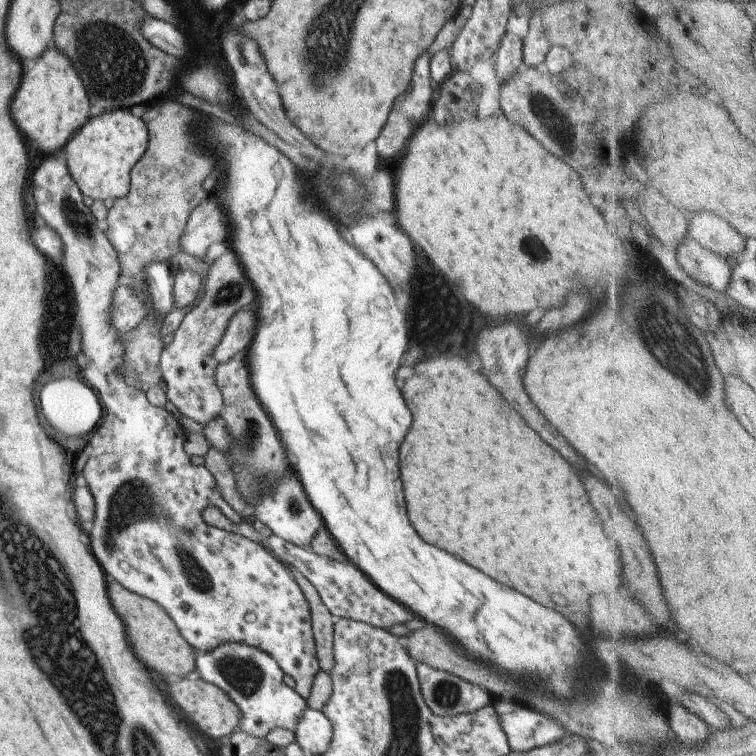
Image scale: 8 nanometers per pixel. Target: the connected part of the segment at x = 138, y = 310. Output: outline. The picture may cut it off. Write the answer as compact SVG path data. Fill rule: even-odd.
M128 285L116 286L110 316L112 316L112 326L120 334L126 334L138 328L146 318L146 312L148 312L148 304L138 296L136 290L128 288Z

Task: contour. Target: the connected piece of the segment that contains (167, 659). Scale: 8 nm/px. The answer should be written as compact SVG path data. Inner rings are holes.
M114 580L108 582L108 596L112 600L114 610L122 616L130 646L134 648L138 660L142 660L144 666L150 670L156 670L158 674L176 676L180 679L187 677L195 670L194 649L186 642L174 620L160 604L135 592L128 592Z

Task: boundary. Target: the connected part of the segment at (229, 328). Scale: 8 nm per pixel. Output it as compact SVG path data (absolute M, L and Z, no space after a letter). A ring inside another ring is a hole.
M242 310L232 316L226 325L224 336L214 350L214 358L220 363L232 360L238 353L245 353L250 344L250 334L254 330L254 312Z

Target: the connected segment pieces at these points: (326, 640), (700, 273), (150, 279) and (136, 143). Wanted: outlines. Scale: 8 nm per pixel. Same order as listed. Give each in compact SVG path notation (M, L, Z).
M286 566L302 589L306 600L308 600L310 614L312 614L312 632L314 634L314 642L316 642L316 649L318 650L320 668L322 671L331 675L332 668L334 668L334 664L336 664L336 660L334 660L333 644L333 626L335 624L335 618L322 602L314 586L312 586L294 566Z
M689 236L675 249L682 268L690 277L710 288L727 293L735 272L729 258L702 246Z
M152 261L143 269L143 272L144 278L146 278L150 300L154 304L156 318L162 320L162 318L165 318L174 309L172 288L174 288L177 271L173 269L171 264Z
M112 110L89 119L62 148L72 180L80 192L92 200L122 198L130 190L130 175L134 165L144 154L149 132L146 124L128 110Z

